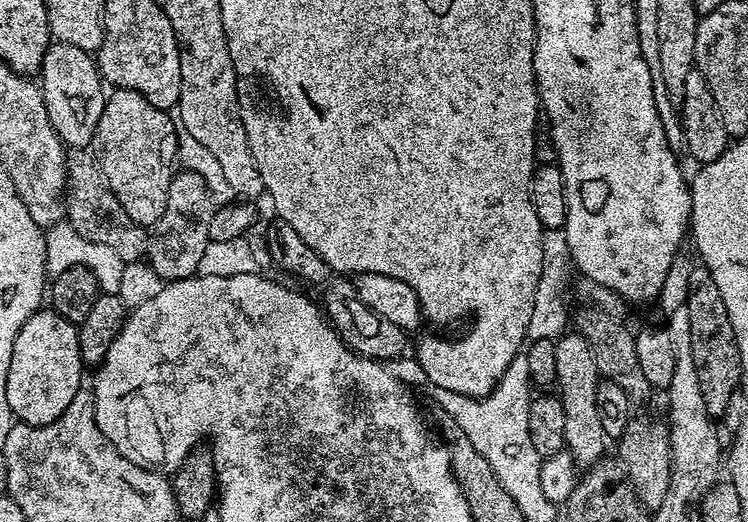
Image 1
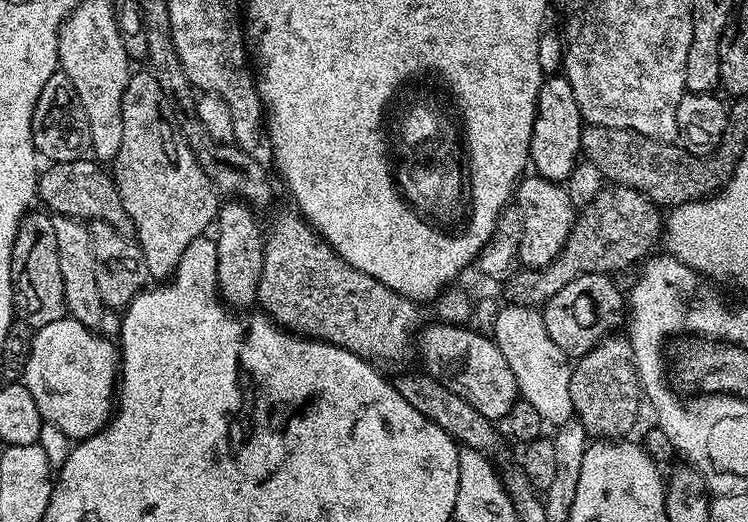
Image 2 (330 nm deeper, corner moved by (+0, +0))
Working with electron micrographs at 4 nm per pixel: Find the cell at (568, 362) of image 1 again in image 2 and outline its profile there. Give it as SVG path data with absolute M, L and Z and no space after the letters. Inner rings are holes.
M528 174L516 185L514 204L522 214L519 263L525 269L542 268L560 256L566 238L574 226L578 209L570 202L570 194L563 183Z

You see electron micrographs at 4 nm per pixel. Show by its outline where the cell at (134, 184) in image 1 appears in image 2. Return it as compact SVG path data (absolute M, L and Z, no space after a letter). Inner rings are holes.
M148 70L133 71L129 75L126 94L122 94L122 146L118 146L116 159L111 161L110 173L116 181L125 212L133 219L136 227L134 239L146 258L149 277L156 282L167 281L175 274L182 254L203 237L200 235L207 228L209 231L213 227L218 211L218 193L176 125L172 100Z

